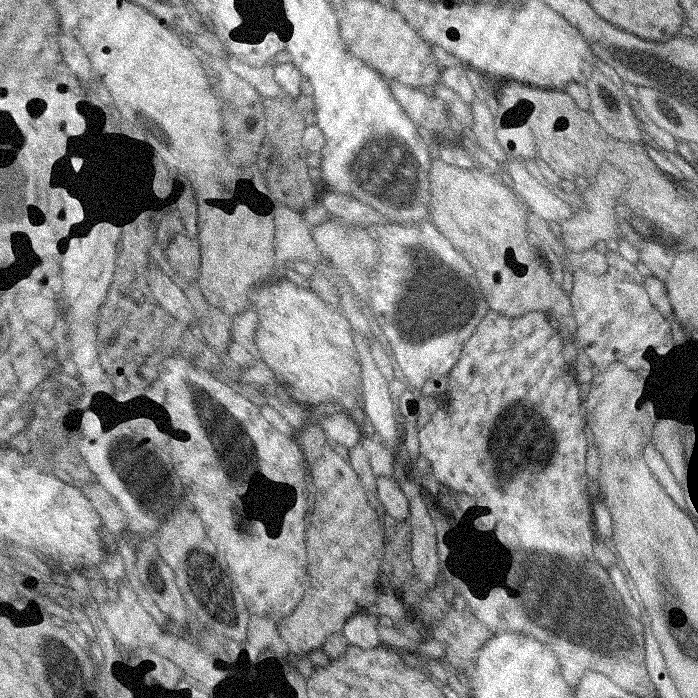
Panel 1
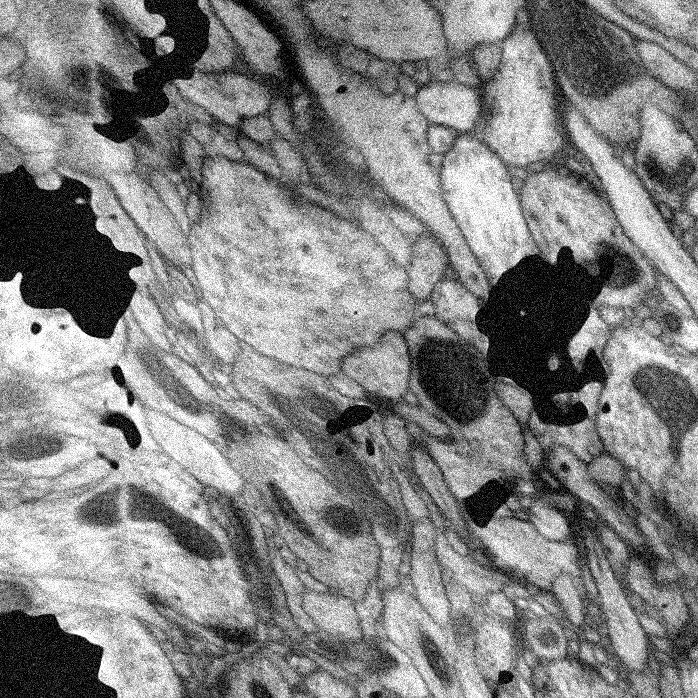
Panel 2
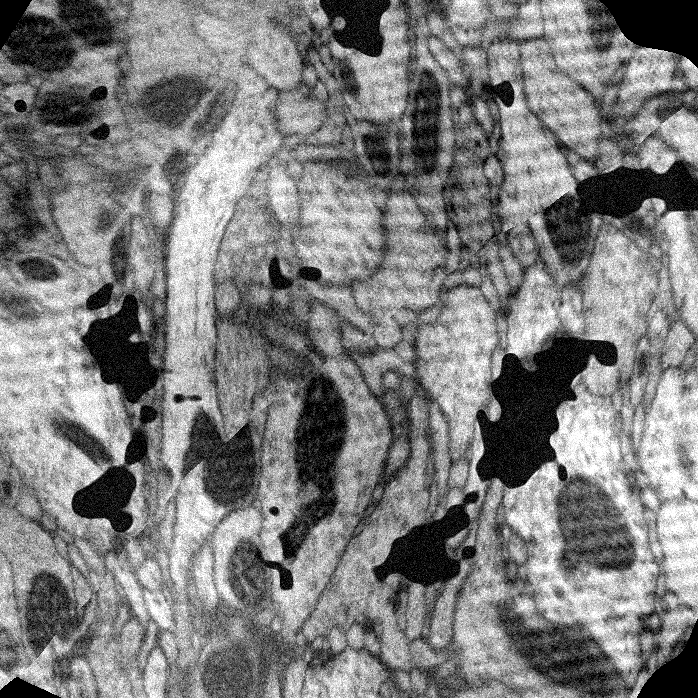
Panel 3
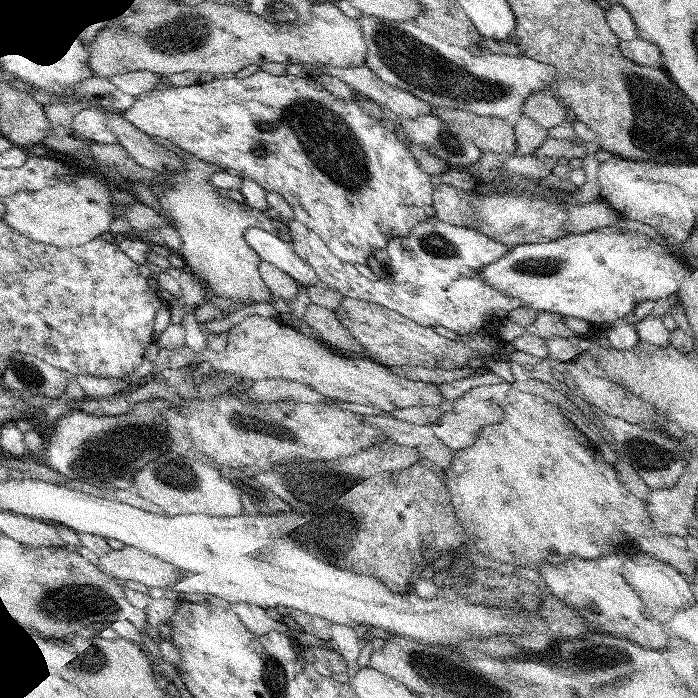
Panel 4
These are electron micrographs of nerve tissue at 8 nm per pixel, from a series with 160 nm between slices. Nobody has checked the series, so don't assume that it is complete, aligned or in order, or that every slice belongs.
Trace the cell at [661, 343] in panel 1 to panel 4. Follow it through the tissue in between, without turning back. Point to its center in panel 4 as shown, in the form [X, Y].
[399, 52]

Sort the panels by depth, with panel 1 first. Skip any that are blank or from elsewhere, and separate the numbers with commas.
1, 3, 4, 2

